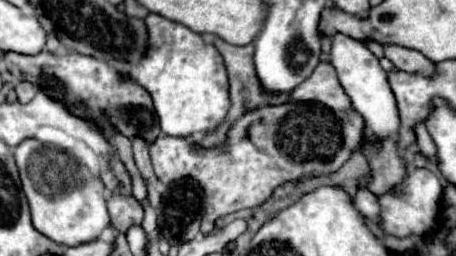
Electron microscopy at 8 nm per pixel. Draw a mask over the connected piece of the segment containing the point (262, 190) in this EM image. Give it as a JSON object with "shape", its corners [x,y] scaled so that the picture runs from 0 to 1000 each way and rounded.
{"shape":[[[704,242],[691,281],[638,359],[629,406],[568,422],[520,469],[493,570],[445,586],[406,539],[353,531],[331,563],[327,602],[349,703],[379,711],[401,688],[423,688],[445,727],[458,781],[441,906],[458,914],[471,852],[568,805],[629,703],[735,672],[765,625],[770,594],[787,578],[792,539],[792,453],[770,430],[765,375],[752,359],[735,266]]]}

